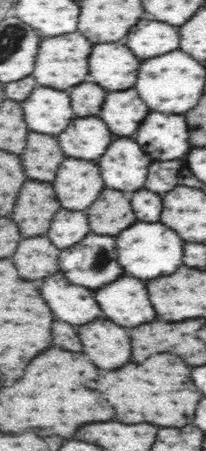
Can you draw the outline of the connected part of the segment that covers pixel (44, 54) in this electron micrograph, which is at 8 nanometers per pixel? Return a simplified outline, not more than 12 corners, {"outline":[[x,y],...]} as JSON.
{"outline":[[80,32],[46,38],[34,62],[40,86],[86,80],[92,44]]}

